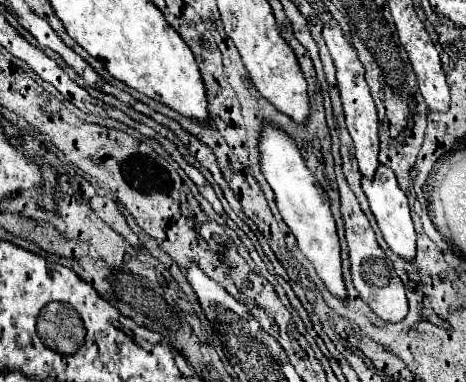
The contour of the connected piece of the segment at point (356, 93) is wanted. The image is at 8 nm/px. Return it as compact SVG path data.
M330 20L324 24L324 40L326 46L332 54L334 66L336 66L336 78L338 78L338 90L340 90L340 98L342 98L342 106L344 106L344 114L346 114L346 126L348 132L354 140L354 148L356 148L356 160L360 166L362 176L366 176L368 180L374 178L374 172L378 168L378 150L380 150L380 140L378 140L378 116L376 116L376 104L370 96L368 84L364 80L364 66L356 56L354 46L344 38L342 28L338 26L336 20Z

